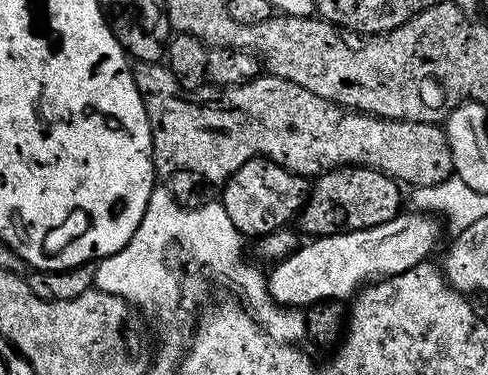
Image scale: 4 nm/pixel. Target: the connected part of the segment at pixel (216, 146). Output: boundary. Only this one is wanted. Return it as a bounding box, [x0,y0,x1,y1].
[132,62,454,204]

